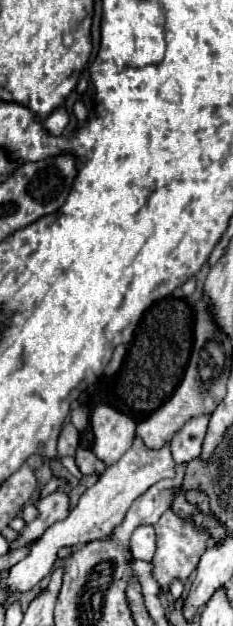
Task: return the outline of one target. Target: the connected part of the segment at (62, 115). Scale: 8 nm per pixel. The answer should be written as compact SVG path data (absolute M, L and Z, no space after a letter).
M60 106L60 108L54 110L50 116L46 116L42 124L44 124L44 128L46 128L50 134L62 136L62 134L64 134L64 128L66 128L66 124L68 124L68 120L70 120L68 110L66 110L64 106Z

